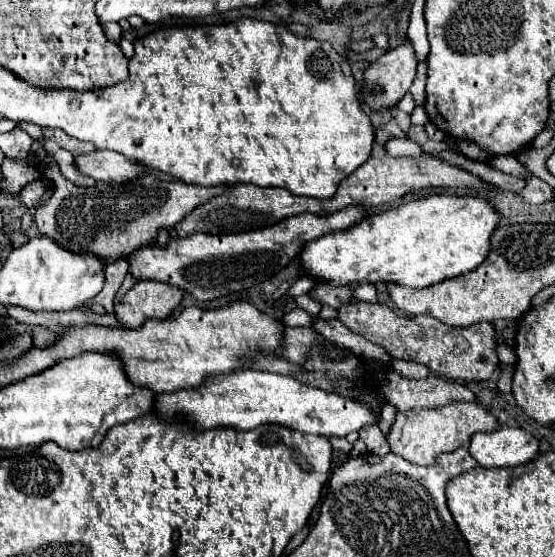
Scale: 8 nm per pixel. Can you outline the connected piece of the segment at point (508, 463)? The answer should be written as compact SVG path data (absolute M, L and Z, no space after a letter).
M499 428L489 434L475 434L469 454L483 468L511 468L527 464L537 456L539 442L521 428Z

